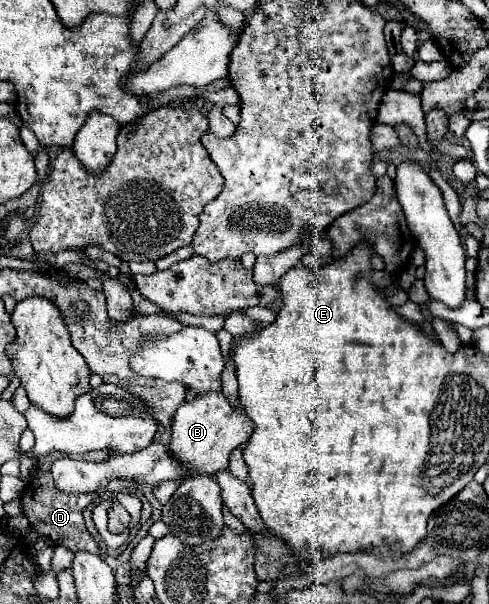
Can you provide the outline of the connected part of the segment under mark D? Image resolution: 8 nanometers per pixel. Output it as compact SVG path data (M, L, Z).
M40 459L30 481L28 481L28 487L22 495L22 509L24 509L24 515L28 517L30 525L36 525L36 529L48 537L48 541L52 541L54 545L66 545L70 551L90 551L90 553L96 553L101 556L114 571L114 577L116 577L116 583L118 585L130 586L130 555L132 555L132 549L146 536L148 535L148 529L153 523L156 523L160 517L162 517L162 505L160 501L152 495L152 485L140 485L140 491L146 495L146 499L152 503L152 515L145 526L142 526L138 531L138 534L128 544L124 553L117 557L111 557L105 554L101 549L98 549L96 541L88 535L86 531L86 525L84 525L84 517L82 517L82 509L88 507L92 503L92 499L96 497L96 493L84 493L84 495L70 495L70 493L64 493L60 489L56 489L54 481L52 481L52 475L50 475L50 463L46 459Z

